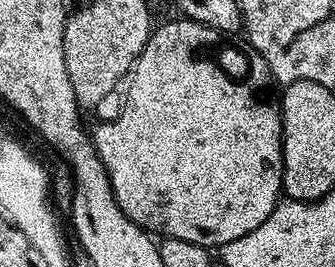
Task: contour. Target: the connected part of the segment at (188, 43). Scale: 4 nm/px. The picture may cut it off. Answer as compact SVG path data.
M177 19L178 21L166 21L162 26L155 28L150 34L148 43L144 47L144 51L140 54L136 62L136 71L131 72L128 77L130 81L130 90L126 93L126 106L122 109L122 114L119 115L115 121L102 121L95 129L92 129L92 140L94 142L94 149L100 155L100 159L106 168L108 179L112 183L112 191L116 203L120 207L120 211L124 211L124 215L128 215L128 219L132 219L132 223L141 225L143 229L149 231L154 235L161 235L162 237L171 237L172 239L184 239L184 243L196 243L203 245L205 249L214 251L219 247L232 243L232 239L240 239L240 235L248 235L248 231L256 231L256 227L260 227L260 223L264 223L264 219L268 219L268 215L272 215L272 211L278 206L280 198L283 196L282 192L282 115L277 104L270 102L270 93L266 90L266 81L270 77L270 68L268 63L264 63L264 59L252 46L249 41L245 39L235 39L233 36L216 31L212 27L204 27L195 21L188 21L185 19Z

